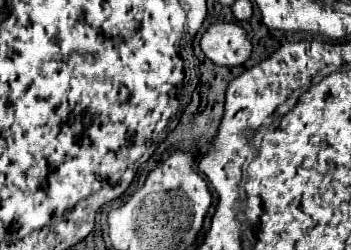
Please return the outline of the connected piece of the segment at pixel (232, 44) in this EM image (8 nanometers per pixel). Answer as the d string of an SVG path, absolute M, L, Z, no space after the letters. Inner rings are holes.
M212 23L200 37L202 53L216 65L242 65L250 53L252 43L238 23Z

